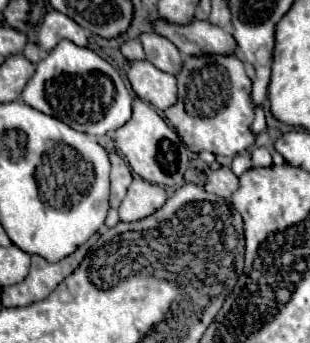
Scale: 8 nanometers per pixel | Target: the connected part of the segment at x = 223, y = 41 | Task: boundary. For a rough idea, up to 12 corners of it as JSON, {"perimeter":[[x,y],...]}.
{"perimeter":[[157,20],[155,32],[185,56],[237,52],[229,32],[201,20]]}

